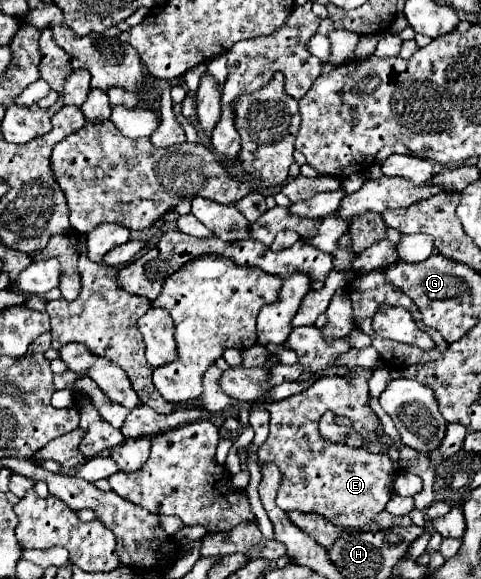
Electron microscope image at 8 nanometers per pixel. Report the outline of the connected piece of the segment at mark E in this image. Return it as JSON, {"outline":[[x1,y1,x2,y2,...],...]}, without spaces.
{"outline":[[352,369,352,379,320,377,306,391,286,397,278,403,254,405,252,409,270,411,270,435,258,449,258,463,274,463,282,469,284,479,278,489,278,507,284,511,318,513,334,525,364,527,376,513,384,511,390,501,388,479,394,473,394,463,388,455,368,453,364,447,352,449,348,445,326,443,318,433,318,421,324,411,346,415,362,437,370,437,380,425,378,415,368,405,368,381,372,369]]}

